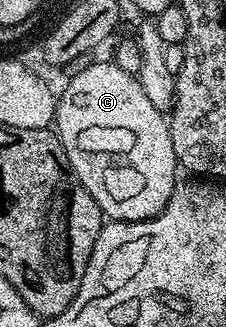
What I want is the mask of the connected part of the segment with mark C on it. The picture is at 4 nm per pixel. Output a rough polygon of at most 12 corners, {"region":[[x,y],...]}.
{"region":[[94,62],[56,100],[73,174],[112,220],[178,183],[165,113]]}

